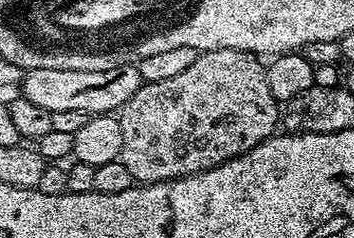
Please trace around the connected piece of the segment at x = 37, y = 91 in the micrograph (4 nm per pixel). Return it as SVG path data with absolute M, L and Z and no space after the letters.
M183 47L182 49L166 49L165 51L153 50L153 55L148 55L144 60L141 58L140 71L136 65L125 65L115 67L106 72L78 72L69 69L34 69L27 72L22 79L23 98L34 101L34 105L42 105L42 109L50 109L53 111L61 111L62 109L82 109L90 117L94 115L102 115L105 113L119 112L126 101L130 101L130 97L134 97L134 93L140 88L141 82L153 83L154 81L167 81L169 77L175 77L178 73L183 73L186 68L191 65L198 54L194 47Z

